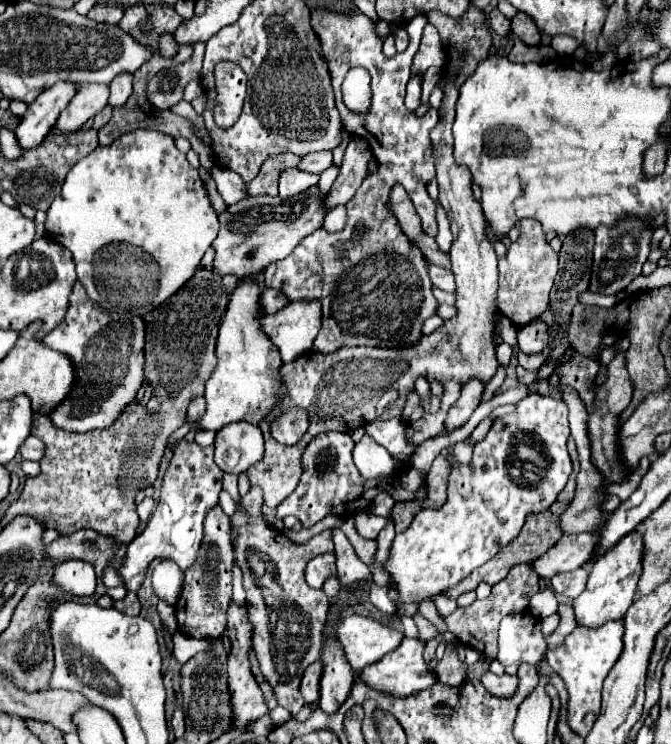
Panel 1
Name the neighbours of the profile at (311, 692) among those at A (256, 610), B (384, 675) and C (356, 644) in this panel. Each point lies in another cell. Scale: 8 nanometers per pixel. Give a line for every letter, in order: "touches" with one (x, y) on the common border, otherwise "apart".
A: touches (301, 680)
B: apart
C: apart

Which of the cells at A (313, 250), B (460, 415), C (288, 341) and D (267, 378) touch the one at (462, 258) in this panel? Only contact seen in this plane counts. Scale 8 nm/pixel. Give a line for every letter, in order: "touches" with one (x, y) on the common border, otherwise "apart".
A: touches (366, 346)
B: touches (474, 379)
C: touches (297, 357)
D: touches (281, 385)

